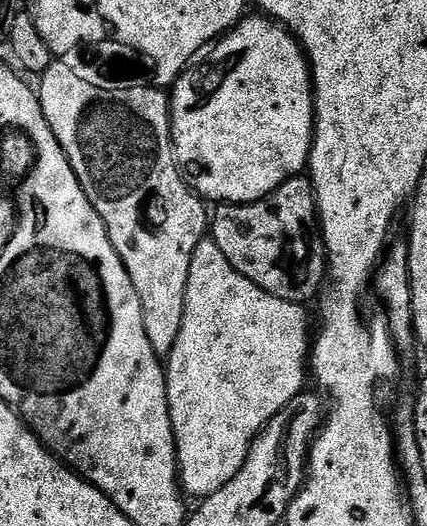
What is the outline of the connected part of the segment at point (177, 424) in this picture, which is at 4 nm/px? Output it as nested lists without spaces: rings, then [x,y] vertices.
[[[206,237],[195,245],[195,253],[191,257],[191,273],[187,277],[187,289],[185,290],[185,308],[183,309],[183,329],[179,329],[179,341],[175,341],[175,349],[167,357],[165,367],[165,384],[167,385],[167,401],[169,402],[169,416],[173,426],[173,443],[177,446],[177,465],[179,468],[179,479],[183,484],[184,490],[189,491],[196,497],[210,495],[217,491],[243,465],[251,445],[256,441],[258,435],[274,417],[285,408],[295,396],[302,394],[306,390],[305,375],[307,379],[307,364],[311,359],[311,331],[309,335],[309,315],[305,312],[306,308],[300,303],[283,301],[255,285],[243,273],[239,273],[223,257],[223,252],[219,250],[219,245],[215,245],[212,237]]]

